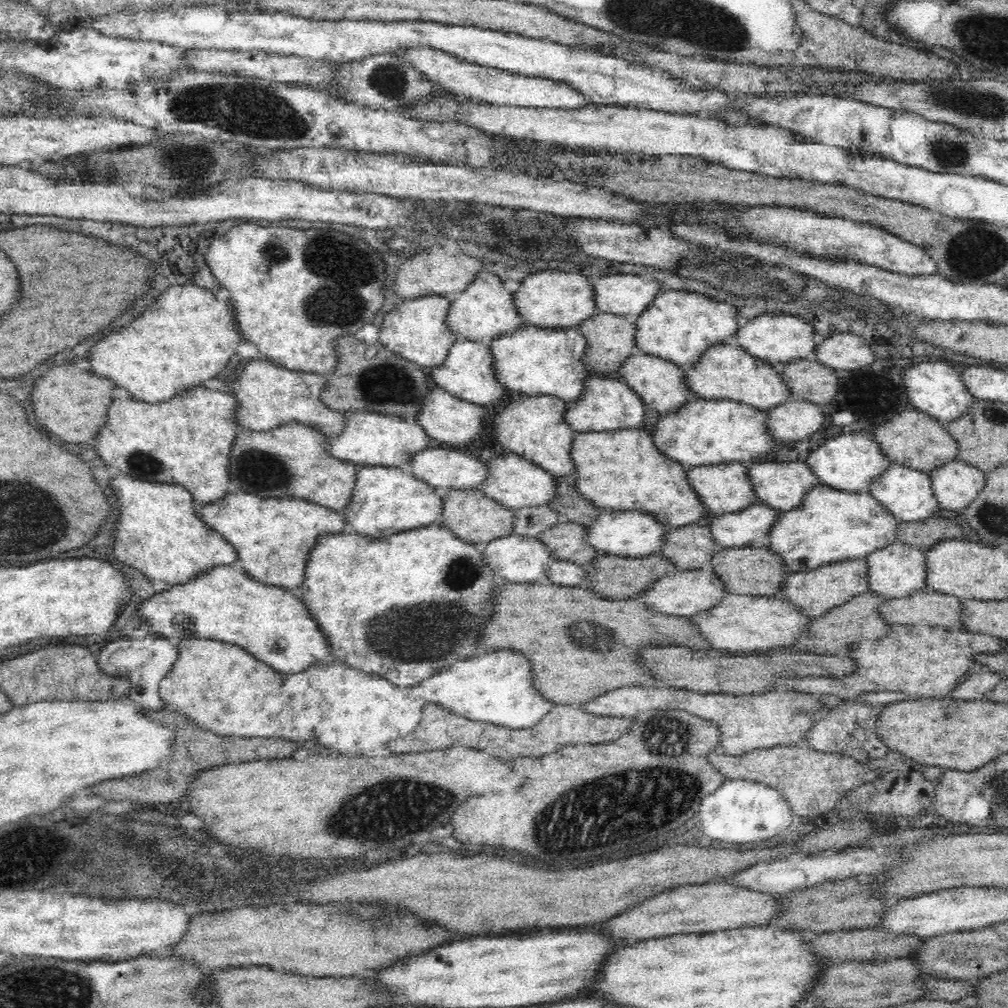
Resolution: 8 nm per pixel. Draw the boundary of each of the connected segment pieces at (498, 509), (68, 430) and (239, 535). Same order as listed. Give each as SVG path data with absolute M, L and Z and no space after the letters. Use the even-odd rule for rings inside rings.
M452 488L448 496L442 500L442 512L440 512L438 521L460 540L483 546L498 537L512 534L514 509L506 508L488 498L480 488Z
M76 366L50 368L32 390L32 406L38 424L64 442L86 442L98 434L106 422L106 412L112 404L112 382L94 376L92 372L78 370Z
M230 492L212 504L196 505L198 518L219 532L237 552L236 565L265 585L298 591L306 558L318 536L347 530L342 510L332 510L302 499L270 498Z

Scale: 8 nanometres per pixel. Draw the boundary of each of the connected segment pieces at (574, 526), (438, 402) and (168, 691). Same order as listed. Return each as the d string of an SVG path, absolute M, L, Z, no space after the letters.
M561 522L538 534L546 545L551 558L585 566L594 560L599 552L586 542L586 533L580 523Z
M440 387L434 388L428 394L428 398L430 400L424 402L428 406L420 408L418 410L420 414L415 416L415 422L418 422L418 425L424 429L428 438L438 440L438 442L448 442L448 444L455 446L470 444L470 442L480 442L484 420L489 416L489 414L486 414L488 410L484 406L459 399Z
M193 638L182 639L178 652L178 660L159 682L159 695L194 720L196 726L221 737L260 736L302 742L312 736L310 720L300 714L302 708L284 708L284 698L278 702L284 676L250 656L244 648L220 640Z

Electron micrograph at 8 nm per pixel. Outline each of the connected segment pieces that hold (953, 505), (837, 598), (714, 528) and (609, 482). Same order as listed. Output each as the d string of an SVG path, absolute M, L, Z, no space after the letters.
M958 458L932 470L930 484L940 508L959 512L972 504L984 488L985 473Z
M864 559L842 560L824 564L812 571L788 574L782 584L778 595L780 598L792 603L800 613L810 618L818 618L826 614L830 608L844 604L856 594L868 591L867 564Z
M756 502L754 505L740 510L740 512L726 513L714 518L709 526L710 534L714 537L714 546L721 549L749 546L752 541L763 538L770 532L777 514L778 512L768 505Z
M647 427L576 433L570 448L570 459L574 463L576 489L599 509L642 511L652 515L666 528L673 529L686 524L700 523L705 516L702 502L688 484L686 471L680 463L670 460L668 456L662 456L662 452L655 447Z

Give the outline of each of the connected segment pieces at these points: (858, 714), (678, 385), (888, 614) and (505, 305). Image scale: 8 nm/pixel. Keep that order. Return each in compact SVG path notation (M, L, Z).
M846 701L839 707L826 712L811 726L810 730L802 736L803 745L820 752L837 754L842 757L852 757L860 763L868 760L884 758L889 748L878 738L874 731L881 707L870 707L866 703L852 703Z
M641 352L635 353L618 368L618 372L620 372L620 380L626 383L630 390L636 392L642 403L650 410L661 414L676 412L693 398L684 383L684 372L679 366L658 357L644 355Z
M924 586L902 598L883 599L878 613L889 624L928 622L930 626L960 631L964 630L960 622L961 602L958 597L937 593Z
M484 268L474 276L474 280L464 292L455 294L455 300L446 313L446 327L450 329L451 336L458 341L488 341L502 334L514 332L521 326L521 318L513 304L513 293L504 288L498 275L490 271L484 272Z

